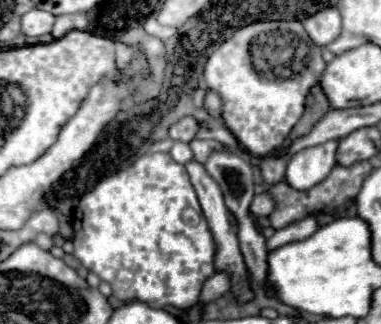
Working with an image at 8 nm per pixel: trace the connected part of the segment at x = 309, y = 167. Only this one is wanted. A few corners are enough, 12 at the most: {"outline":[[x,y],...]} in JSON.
{"outline":[[337,142],[293,154],[287,184],[307,190],[337,164]]}

